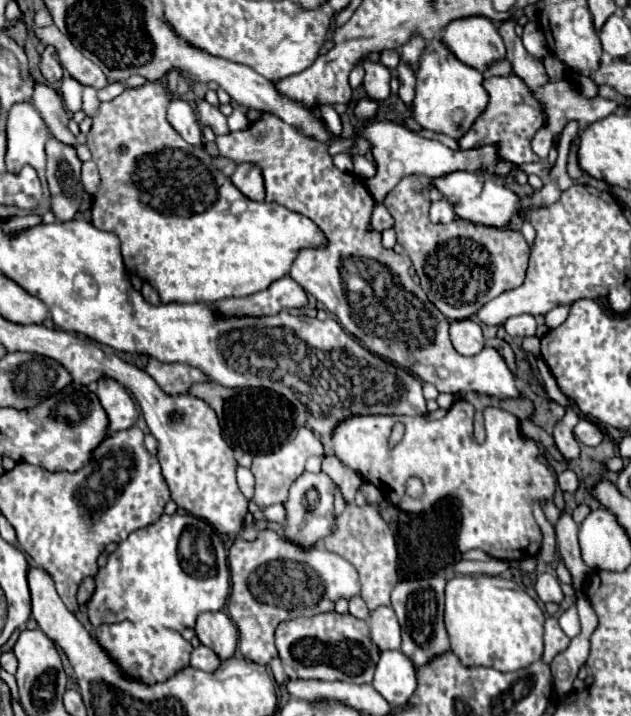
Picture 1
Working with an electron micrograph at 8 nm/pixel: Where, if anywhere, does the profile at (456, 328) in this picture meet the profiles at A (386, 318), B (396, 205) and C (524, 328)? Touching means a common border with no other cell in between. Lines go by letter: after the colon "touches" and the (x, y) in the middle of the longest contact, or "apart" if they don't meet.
A: touches (455, 348)
B: touches (460, 320)
C: apart

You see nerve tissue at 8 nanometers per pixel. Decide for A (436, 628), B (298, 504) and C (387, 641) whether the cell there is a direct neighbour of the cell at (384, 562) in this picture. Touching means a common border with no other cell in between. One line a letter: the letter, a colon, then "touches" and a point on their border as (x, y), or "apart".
A: touches (391, 591)
B: touches (331, 531)
C: touches (380, 606)

